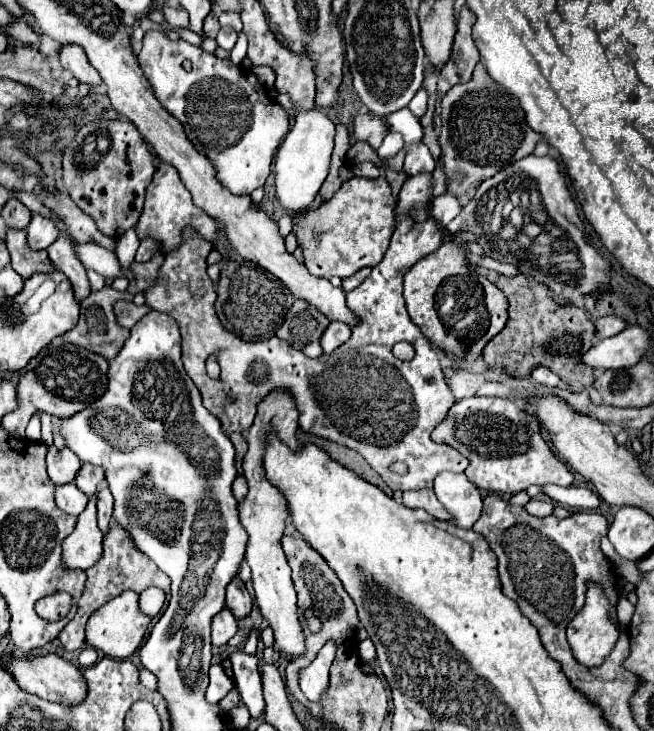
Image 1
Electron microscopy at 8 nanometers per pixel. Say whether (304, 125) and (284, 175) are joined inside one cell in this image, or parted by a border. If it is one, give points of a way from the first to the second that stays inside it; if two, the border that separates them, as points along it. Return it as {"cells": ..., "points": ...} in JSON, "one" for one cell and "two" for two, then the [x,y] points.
{"cells":"one","points":[[293,150]]}

